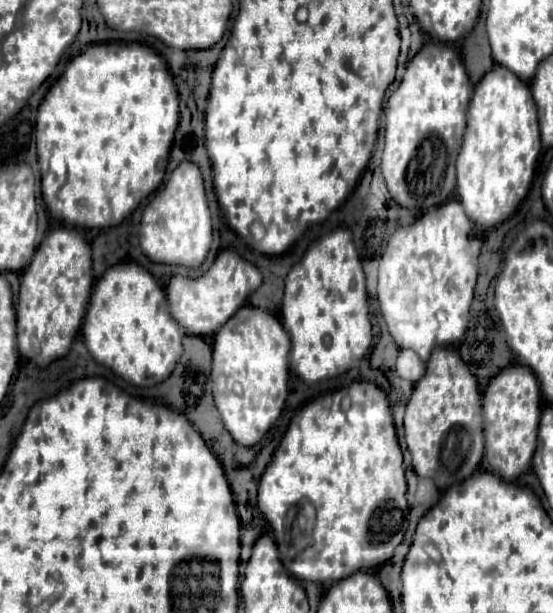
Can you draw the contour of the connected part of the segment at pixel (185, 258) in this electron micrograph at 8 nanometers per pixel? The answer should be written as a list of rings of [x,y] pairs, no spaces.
[[[180,163],[180,167],[174,169],[168,183],[164,183],[162,191],[158,191],[144,209],[139,241],[144,255],[152,263],[182,265],[188,269],[198,269],[204,263],[212,245],[212,221],[198,165]]]

